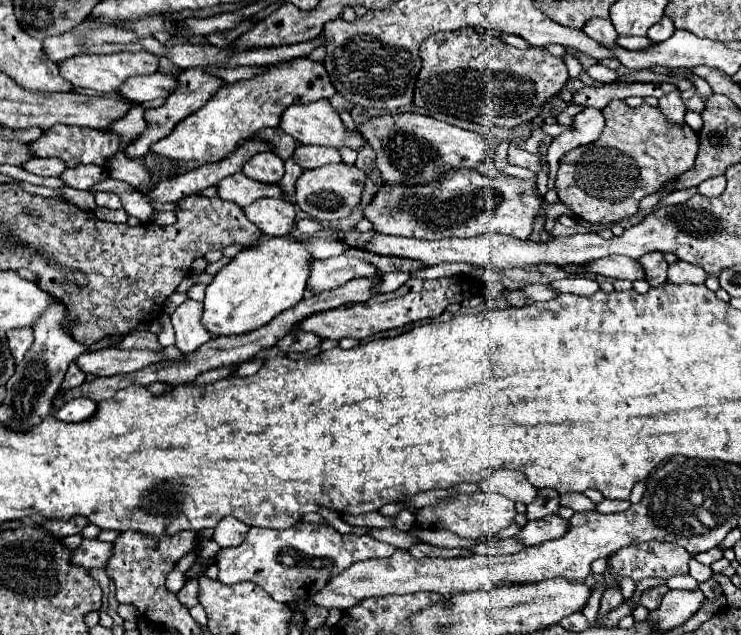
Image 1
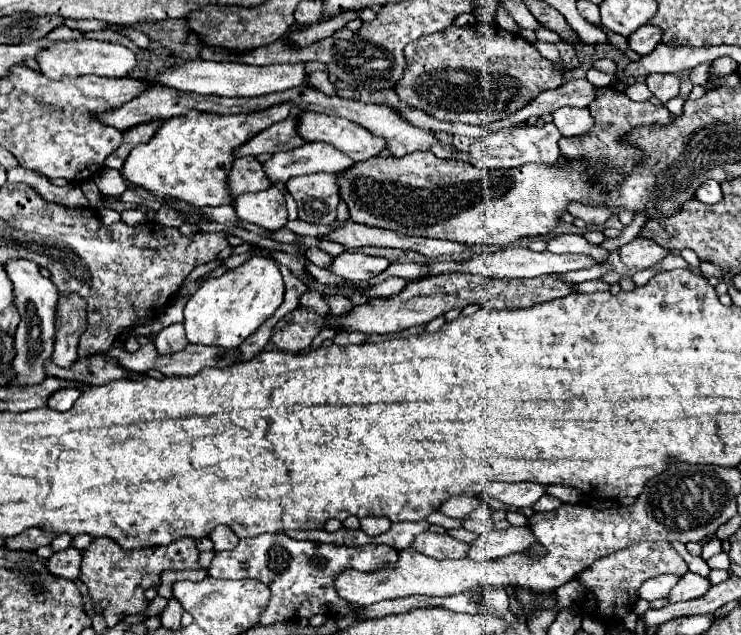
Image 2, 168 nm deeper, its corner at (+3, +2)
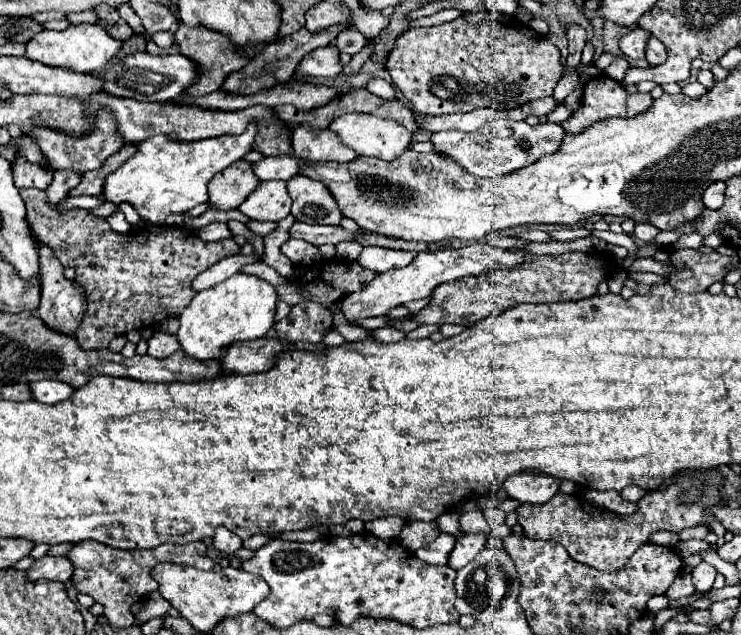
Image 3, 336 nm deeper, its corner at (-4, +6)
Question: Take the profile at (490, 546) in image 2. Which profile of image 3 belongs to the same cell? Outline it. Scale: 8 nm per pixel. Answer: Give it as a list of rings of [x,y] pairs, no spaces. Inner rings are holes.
[[[463,534],[457,538],[453,552],[449,554],[449,562],[447,566],[451,566],[453,570],[461,570],[463,566],[467,566],[467,562],[471,562],[483,548],[487,542],[487,534]]]

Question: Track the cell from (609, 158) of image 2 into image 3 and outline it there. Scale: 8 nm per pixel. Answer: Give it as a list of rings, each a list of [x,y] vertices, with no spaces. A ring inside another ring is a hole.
[[[599,74],[599,76],[591,78],[585,84],[581,106],[579,106],[579,110],[575,110],[571,114],[569,120],[563,122],[563,130],[569,132],[569,134],[579,134],[585,128],[589,128],[593,122],[603,120],[603,118],[613,118],[613,116],[617,116],[617,118],[631,118],[631,116],[637,116],[639,112],[647,110],[651,106],[651,102],[653,102],[653,98],[649,94],[641,94],[641,92],[627,94],[625,88],[617,80],[613,80],[613,78],[605,76],[605,74]]]

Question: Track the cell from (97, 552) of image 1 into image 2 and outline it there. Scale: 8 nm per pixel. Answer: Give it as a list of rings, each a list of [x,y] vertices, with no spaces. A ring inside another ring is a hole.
[[[70,546],[62,552],[54,552],[48,558],[48,570],[54,576],[62,576],[68,580],[76,580],[80,574],[80,564],[82,564],[82,550]]]

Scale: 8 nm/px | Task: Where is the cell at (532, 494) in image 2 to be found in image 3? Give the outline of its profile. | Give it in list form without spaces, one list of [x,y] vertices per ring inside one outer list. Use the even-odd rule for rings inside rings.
[[[519,472],[505,480],[505,490],[509,498],[519,500],[521,504],[545,504],[559,492],[559,478],[535,474],[535,472]]]

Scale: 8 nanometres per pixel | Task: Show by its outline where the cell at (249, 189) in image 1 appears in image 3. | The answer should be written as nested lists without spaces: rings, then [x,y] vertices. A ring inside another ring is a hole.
[[[251,124],[241,136],[217,136],[197,142],[177,142],[165,138],[163,134],[147,138],[137,146],[137,152],[121,168],[105,178],[101,196],[105,202],[115,206],[129,202],[143,220],[151,224],[165,224],[169,214],[187,212],[193,206],[205,204],[209,200],[209,180],[217,172],[225,170],[225,166],[251,152],[255,130],[257,126]]]

